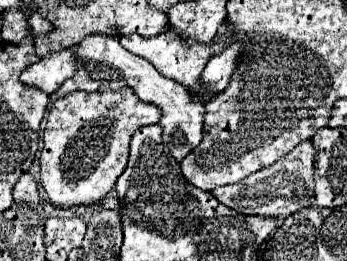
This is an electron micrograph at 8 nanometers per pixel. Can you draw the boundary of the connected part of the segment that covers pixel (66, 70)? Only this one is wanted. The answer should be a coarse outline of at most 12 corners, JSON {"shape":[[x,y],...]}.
{"shape":[[66,47],[26,67],[20,81],[52,95],[78,69]]}

